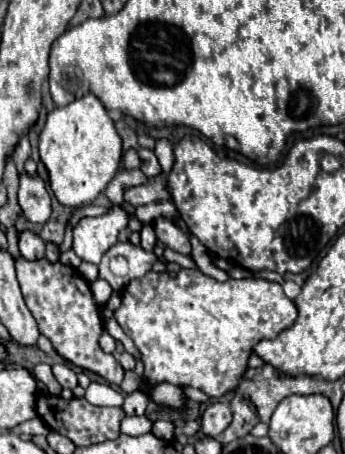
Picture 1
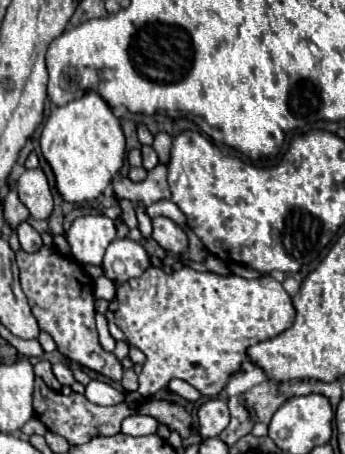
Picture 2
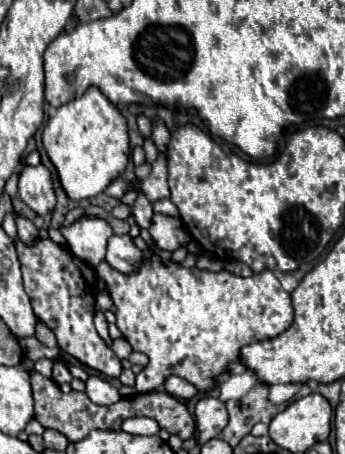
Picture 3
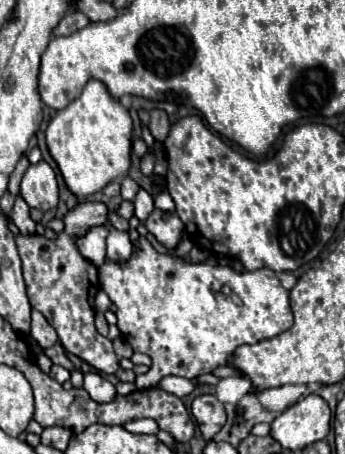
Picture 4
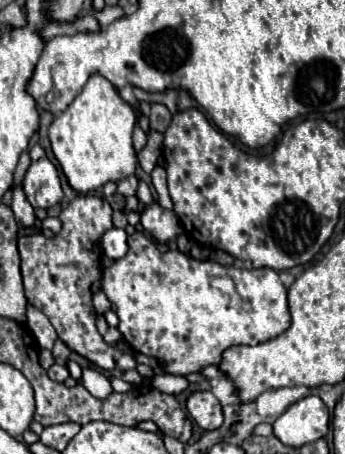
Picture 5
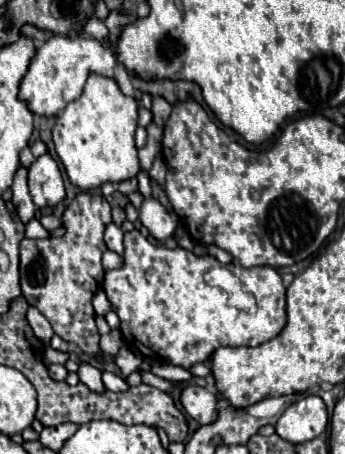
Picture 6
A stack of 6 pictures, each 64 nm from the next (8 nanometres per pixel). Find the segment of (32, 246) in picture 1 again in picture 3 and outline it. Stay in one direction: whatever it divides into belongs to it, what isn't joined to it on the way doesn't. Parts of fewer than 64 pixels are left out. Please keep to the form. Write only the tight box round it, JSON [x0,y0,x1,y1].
[16,216,38,244]

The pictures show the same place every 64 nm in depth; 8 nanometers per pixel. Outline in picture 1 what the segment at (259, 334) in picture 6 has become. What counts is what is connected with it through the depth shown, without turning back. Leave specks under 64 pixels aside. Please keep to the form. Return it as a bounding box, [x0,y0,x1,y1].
[114,270,296,398]

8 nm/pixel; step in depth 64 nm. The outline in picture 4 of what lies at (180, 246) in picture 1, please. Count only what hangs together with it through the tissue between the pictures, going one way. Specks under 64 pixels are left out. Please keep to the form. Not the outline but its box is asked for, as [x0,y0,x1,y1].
[146,210,184,250]

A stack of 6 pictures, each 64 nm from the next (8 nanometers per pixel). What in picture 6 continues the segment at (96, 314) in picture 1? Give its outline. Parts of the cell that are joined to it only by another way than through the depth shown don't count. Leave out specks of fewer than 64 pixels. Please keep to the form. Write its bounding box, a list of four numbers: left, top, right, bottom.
[20,192,110,362]

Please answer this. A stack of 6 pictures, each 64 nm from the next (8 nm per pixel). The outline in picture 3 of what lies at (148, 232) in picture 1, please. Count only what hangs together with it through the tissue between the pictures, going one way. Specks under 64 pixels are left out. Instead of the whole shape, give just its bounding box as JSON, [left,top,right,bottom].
[132,194,152,230]

